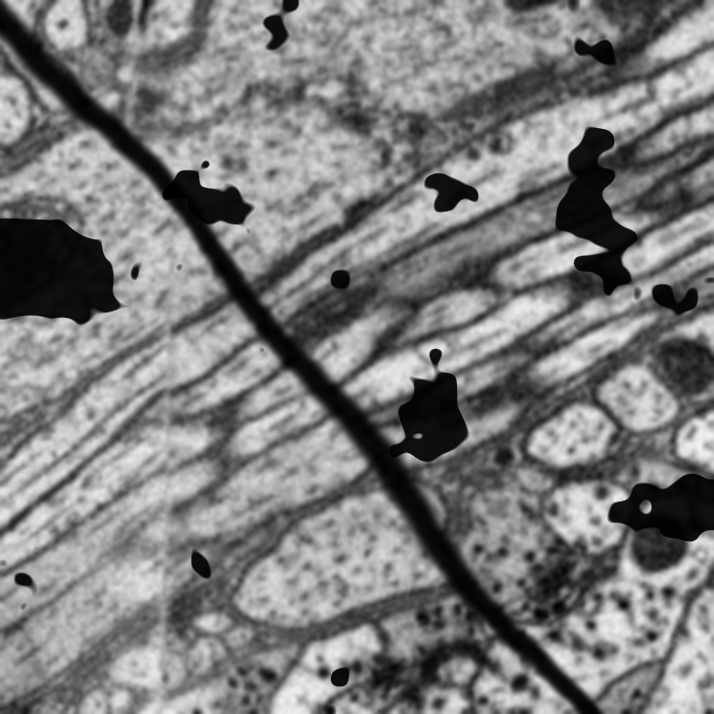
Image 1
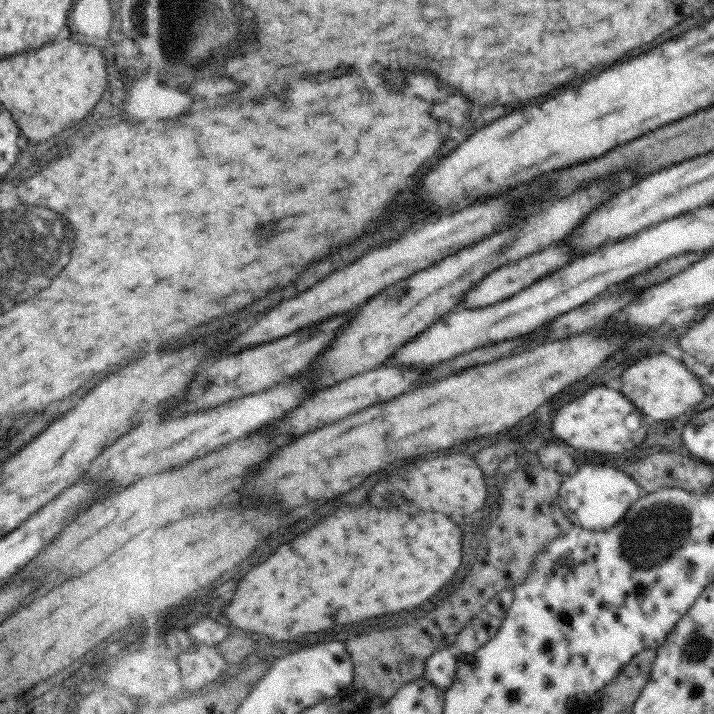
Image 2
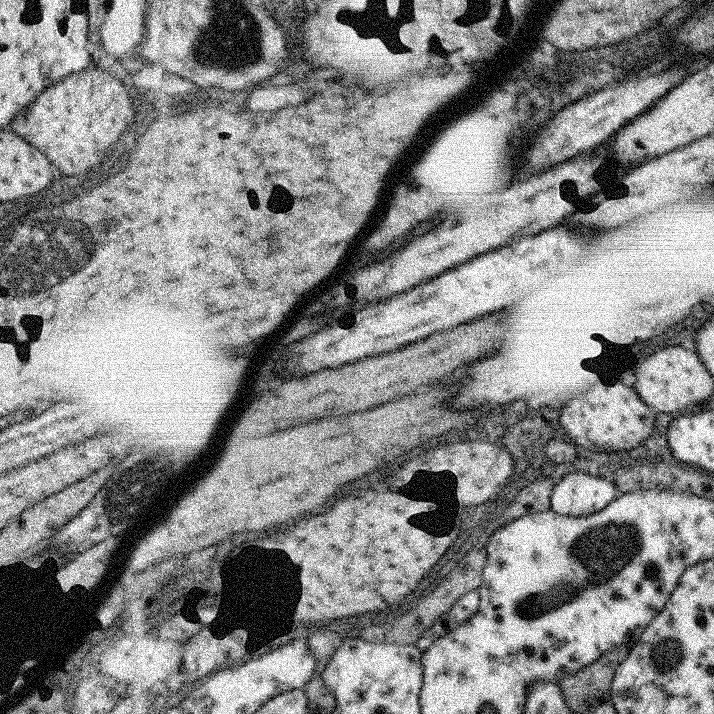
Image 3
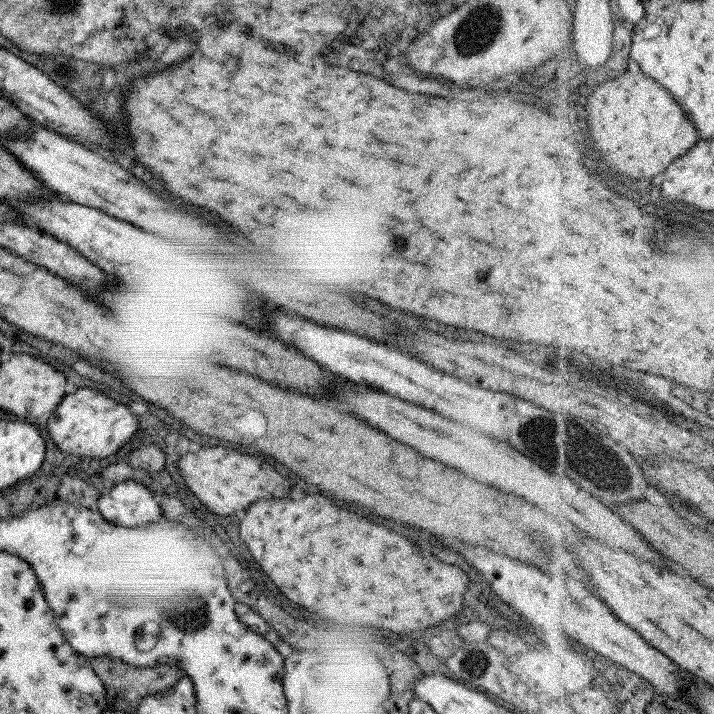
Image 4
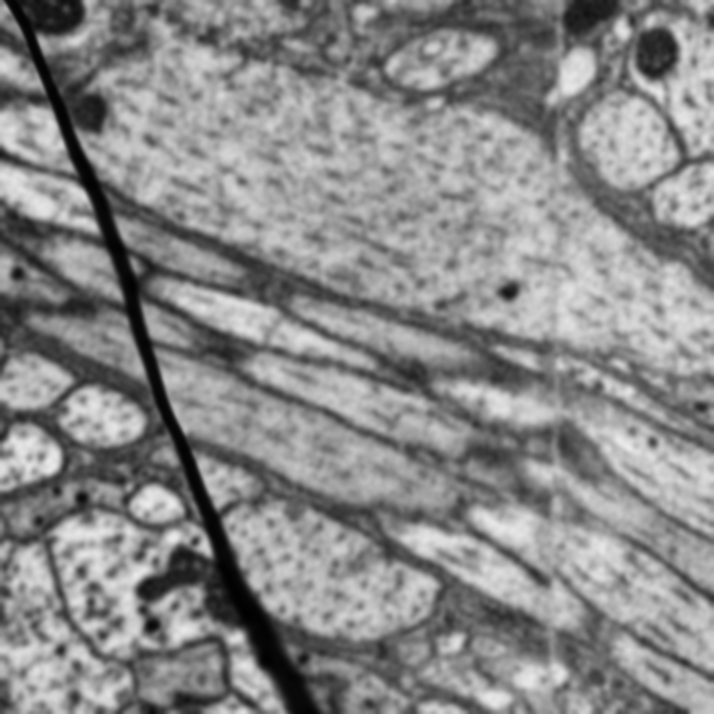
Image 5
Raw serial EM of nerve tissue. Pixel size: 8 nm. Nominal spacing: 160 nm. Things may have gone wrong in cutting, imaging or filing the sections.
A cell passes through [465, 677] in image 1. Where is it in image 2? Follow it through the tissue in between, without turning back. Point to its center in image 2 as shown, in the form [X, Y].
[442, 669]

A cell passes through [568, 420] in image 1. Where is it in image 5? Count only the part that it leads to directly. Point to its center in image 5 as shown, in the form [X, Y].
[95, 418]

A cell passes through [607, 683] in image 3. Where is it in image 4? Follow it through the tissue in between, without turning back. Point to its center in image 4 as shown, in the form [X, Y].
[124, 687]

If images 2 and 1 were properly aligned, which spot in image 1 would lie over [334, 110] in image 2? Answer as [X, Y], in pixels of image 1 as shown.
[325, 118]

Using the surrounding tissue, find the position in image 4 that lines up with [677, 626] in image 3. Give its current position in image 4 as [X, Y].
[29, 632]

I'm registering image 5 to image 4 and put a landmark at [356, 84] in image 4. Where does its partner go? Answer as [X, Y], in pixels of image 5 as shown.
[345, 89]

